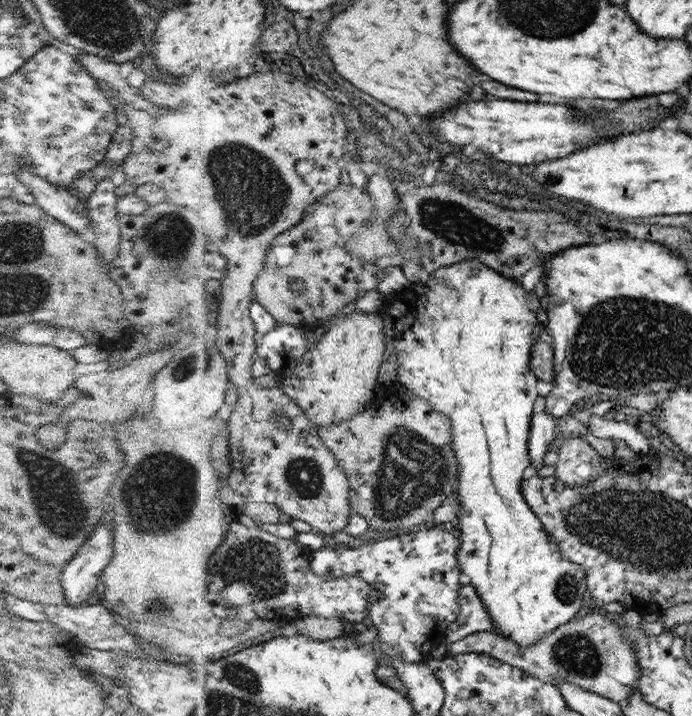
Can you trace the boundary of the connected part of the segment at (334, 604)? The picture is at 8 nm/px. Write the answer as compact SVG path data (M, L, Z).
M245 514L234 521L227 540L211 560L210 599L222 618L264 618L277 620L273 626L285 628L292 621L308 616L342 618L349 627L370 618L370 604L379 598L378 589L358 576L342 576L330 580L313 570L315 551L306 546L300 560L288 562L288 539L280 538L258 526Z

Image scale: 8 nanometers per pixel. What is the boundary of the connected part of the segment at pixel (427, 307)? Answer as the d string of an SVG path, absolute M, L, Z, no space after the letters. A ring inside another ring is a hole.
M464 260L445 268L442 268L438 273L435 273L427 283L412 283L409 291L401 297L401 299L408 305L408 314L402 316L392 316L390 312L386 314L386 336L388 339L388 348L390 354L394 356L398 354L399 359L399 373L398 381L401 381L404 386L408 386L414 394L418 394L422 399L427 399L435 410L446 414L452 420L452 426L455 428L455 446L456 454L460 458L460 474L459 485L456 487L455 493L460 500L460 511L458 512L457 527L460 532L460 538L463 539L463 544L459 550L458 558L461 560L462 574L464 578L475 586L479 592L480 598L484 602L484 606L491 614L491 618L495 620L495 632L508 638L512 642L516 642L520 647L536 645L540 638L544 638L544 634L556 630L558 626L570 622L574 616L578 616L576 612L582 606L582 594L586 592L586 571L579 563L564 559L561 547L556 542L555 536L543 526L542 520L535 514L535 511L528 506L527 499L524 498L522 490L522 481L530 473L531 459L528 452L528 441L531 434L531 421L534 417L533 406L539 394L536 390L537 378L534 372L530 370L530 349L532 349L532 326L538 322L538 310L532 308L540 308L540 298L532 301L536 297L535 290L529 293L529 298L526 300L522 294L519 281L512 281L504 279L500 274L494 272L490 268L478 262L478 260Z

